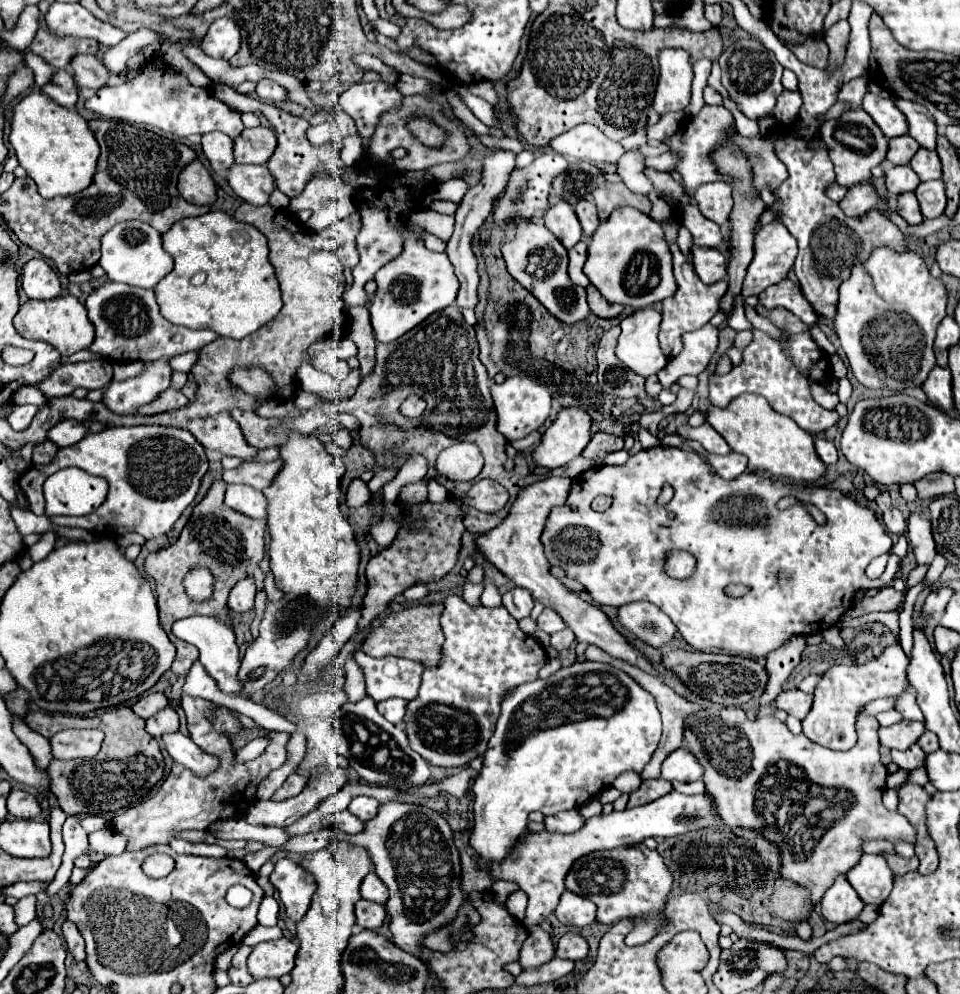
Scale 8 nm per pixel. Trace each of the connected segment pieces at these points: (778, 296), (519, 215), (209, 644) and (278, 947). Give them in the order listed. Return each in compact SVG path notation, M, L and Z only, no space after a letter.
M789 278L781 280L779 284L773 284L765 289L759 296L759 303L761 303L767 310L781 306L791 310L795 316L799 316L809 328L815 326L817 322L817 314L811 308L811 304L807 302L807 298L803 296L799 284L791 282Z
M545 152L545 154L537 156L525 168L515 168L511 172L511 176L509 176L509 182L507 182L507 188L503 192L503 198L499 198L495 202L495 208L493 208L493 214L491 214L495 228L503 230L507 226L517 226L519 222L531 222L537 212L547 212L547 208L549 208L547 196L549 196L551 182L565 168L567 168L567 160L561 154L555 154L555 152Z
M193 616L187 620L177 620L173 624L173 634L193 646L197 646L199 650L199 662L203 664L205 672L217 682L219 690L229 694L229 696L241 696L243 694L243 682L237 676L239 670L239 648L235 644L235 634L231 628L227 628L225 624L221 624L215 618L207 618L207 616Z
M287 938L269 940L253 946L249 956L249 974L253 978L281 978L289 974L295 964L299 944Z

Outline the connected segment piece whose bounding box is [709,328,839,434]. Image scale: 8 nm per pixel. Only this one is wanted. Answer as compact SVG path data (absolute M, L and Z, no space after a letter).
M751 330L753 340L751 344L743 350L743 360L739 366L735 366L729 374L717 376L715 372L709 376L709 396L715 406L727 406L733 398L745 392L761 394L769 400L769 404L781 412L791 416L803 430L809 434L819 434L837 424L839 414L833 410L821 408L813 398L811 398L811 386L813 384L823 384L825 376L827 382L833 378L829 376L829 358L825 358L823 350L815 344L813 336L809 332L805 334L783 334L781 342L775 344L775 338L769 336L767 332L761 330Z

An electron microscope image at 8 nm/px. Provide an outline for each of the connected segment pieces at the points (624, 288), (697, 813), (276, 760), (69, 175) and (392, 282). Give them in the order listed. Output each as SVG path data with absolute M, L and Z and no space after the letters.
M623 206L623 208L613 210L609 220L599 224L597 232L591 238L589 256L587 256L587 262L585 262L583 270L585 270L587 278L591 280L591 284L609 302L617 302L617 304L631 306L631 308L647 308L655 302L661 302L661 300L673 296L675 290L677 290L677 282L675 282L673 266L671 266L671 252L669 252L669 244L665 242L665 234L663 234L661 224L657 224L647 214L643 214L643 212L639 212L637 208L631 208L631 206Z
M669 792L663 798L657 798L649 804L617 812L613 810L611 814L599 814L573 832L573 834L553 834L553 832L537 832L537 834L523 834L519 838L519 844L515 844L515 852L507 858L507 864L503 868L495 868L491 876L495 880L511 880L517 882L519 888L529 896L529 906L527 906L527 916L523 920L525 926L541 924L549 914L559 904L559 896L563 894L563 880L567 876L567 870L571 864L579 858L585 856L587 852L593 850L609 850L617 846L633 846L643 842L649 836L657 838L669 838L669 836L679 836L687 834L705 826L717 824L717 818L711 812L711 800L705 794L697 796L685 796L679 792Z
M183 696L181 706L187 714L187 728L189 736L195 744L199 744L203 750L219 756L221 766L217 772L213 772L209 778L197 778L193 772L187 772L187 768L173 764L169 776L163 780L159 792L141 802L135 808L125 810L123 814L117 814L113 818L113 828L125 836L129 836L129 846L127 850L139 850L145 846L153 844L169 844L171 836L169 832L181 832L187 828L193 830L205 830L209 824L221 820L221 818L231 818L243 810L247 810L253 804L253 796L257 792L257 784L275 768L283 766L287 760L287 742L290 734L287 732L267 732L269 736L269 746L267 750L253 762L245 764L235 764L235 750L231 746L231 740L227 736L219 736L217 732L211 732L211 726L207 724L207 708L211 708L209 700L195 698L195 696Z
M31 92L25 96L13 112L9 142L15 150L19 164L35 180L39 194L47 200L57 196L73 196L93 182L99 144L87 124L87 120L77 110L67 110L43 92Z
M409 232L403 234L403 240L403 254L375 272L377 292L373 296L373 306L369 312L377 342L397 340L399 336L421 324L433 312L447 308L455 300L459 290L457 276L453 274L451 262L445 252L427 250L425 244Z

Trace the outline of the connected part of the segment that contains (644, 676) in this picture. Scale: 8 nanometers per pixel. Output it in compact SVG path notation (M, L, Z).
M589 646L587 648L587 652L585 652L585 658L587 660L595 660L595 662L603 662L603 664L609 664L609 666L613 666L613 668L619 668L619 670L623 670L625 674L629 674L639 686L643 686L653 698L655 698L655 702L657 702L657 708L659 708L659 712L661 712L661 718L663 718L663 734L661 734L661 742L659 742L659 746L657 746L657 750L655 750L655 756L651 758L651 764L647 764L647 768L641 772L641 778L643 780L647 780L647 778L659 778L661 776L661 762L667 758L667 752L671 752L671 750L675 750L675 748L679 748L679 744L683 742L683 726L685 726L685 720L687 720L687 716L691 716L691 714L697 714L699 710L703 710L703 706L701 704L697 704L697 702L689 702L687 698L683 698L683 696L679 696L677 692L673 692L669 686L665 686L659 678L655 678L655 676L651 676L651 674L647 674L647 672L643 672L641 668L635 668L635 666L631 666L629 662L625 662L625 660L619 660L619 658L613 658L613 656L609 656L607 652L603 652L601 648L597 648L597 646Z

